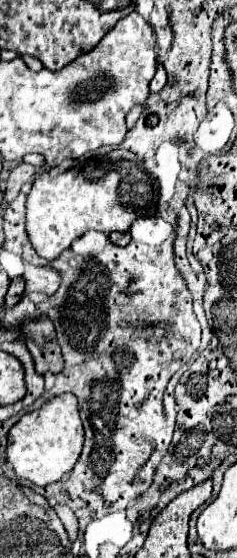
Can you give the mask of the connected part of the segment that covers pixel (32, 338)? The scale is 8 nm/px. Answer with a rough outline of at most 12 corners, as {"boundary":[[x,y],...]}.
{"boundary":[[49,320],[21,330],[37,374],[59,374],[63,356]]}

